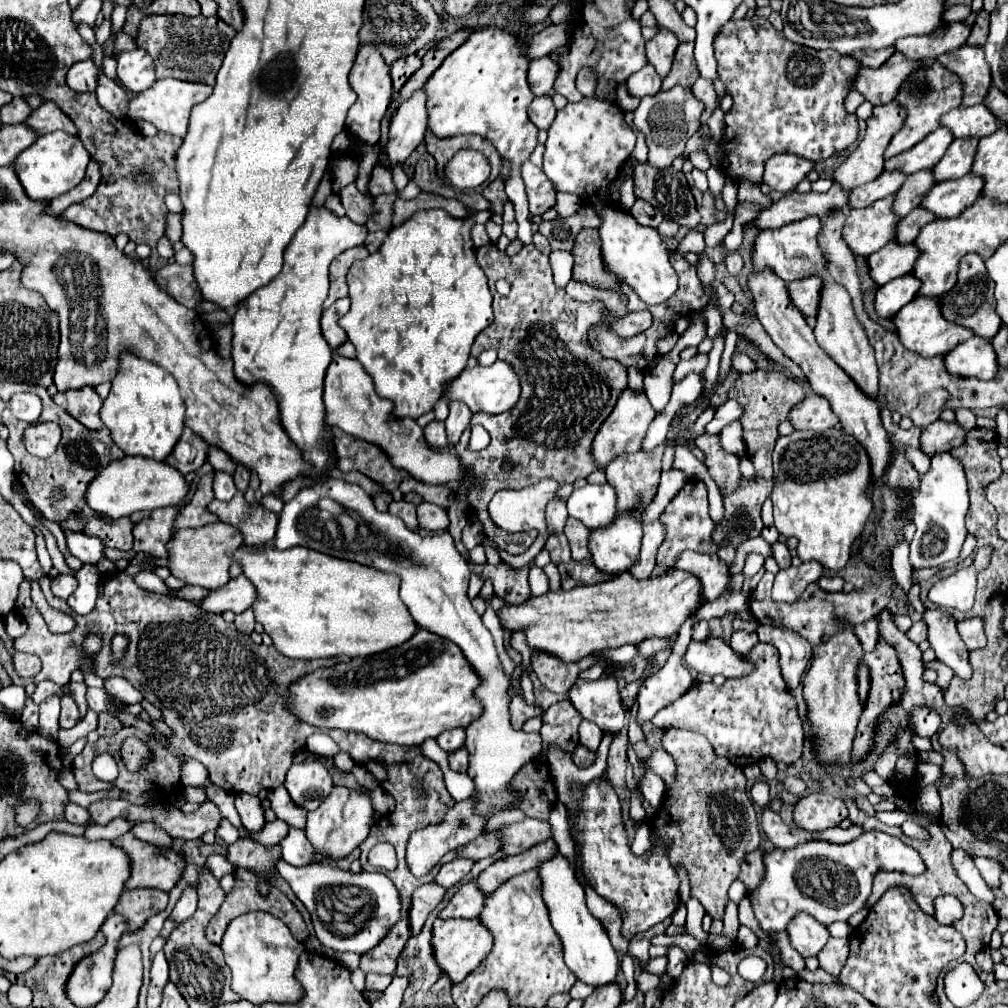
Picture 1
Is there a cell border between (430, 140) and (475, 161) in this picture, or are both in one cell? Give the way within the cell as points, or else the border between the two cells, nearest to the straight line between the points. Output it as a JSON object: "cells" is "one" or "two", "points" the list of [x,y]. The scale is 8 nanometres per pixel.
{"cells":"two","points":[[443,182],[445,180],[445,176],[443,176],[444,167],[462,149],[478,150],[486,156],[486,159],[489,159],[489,178]]}

